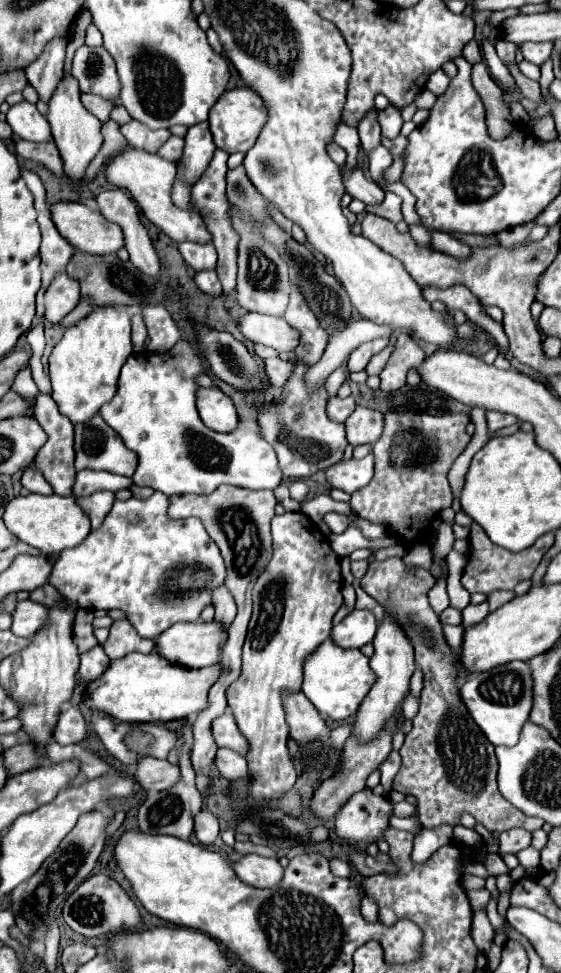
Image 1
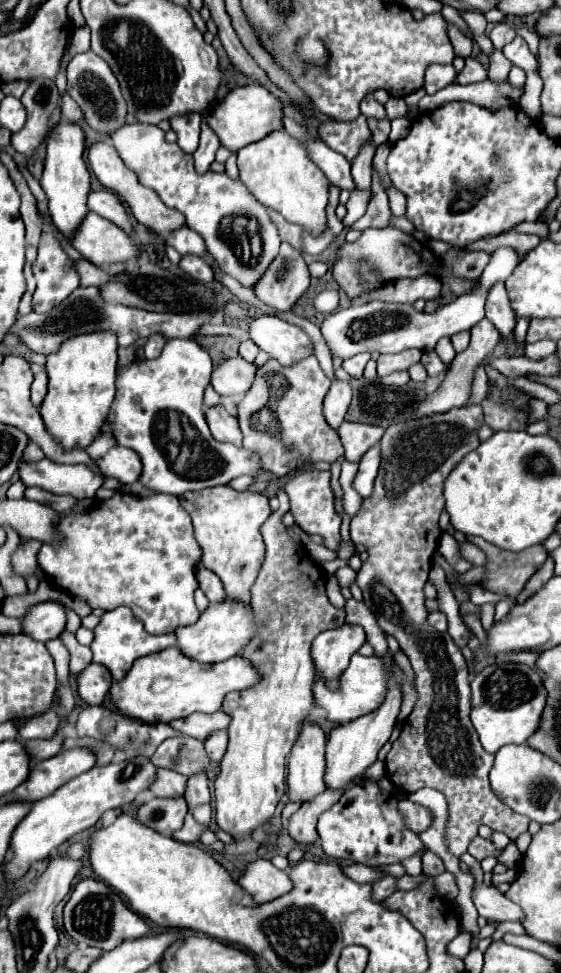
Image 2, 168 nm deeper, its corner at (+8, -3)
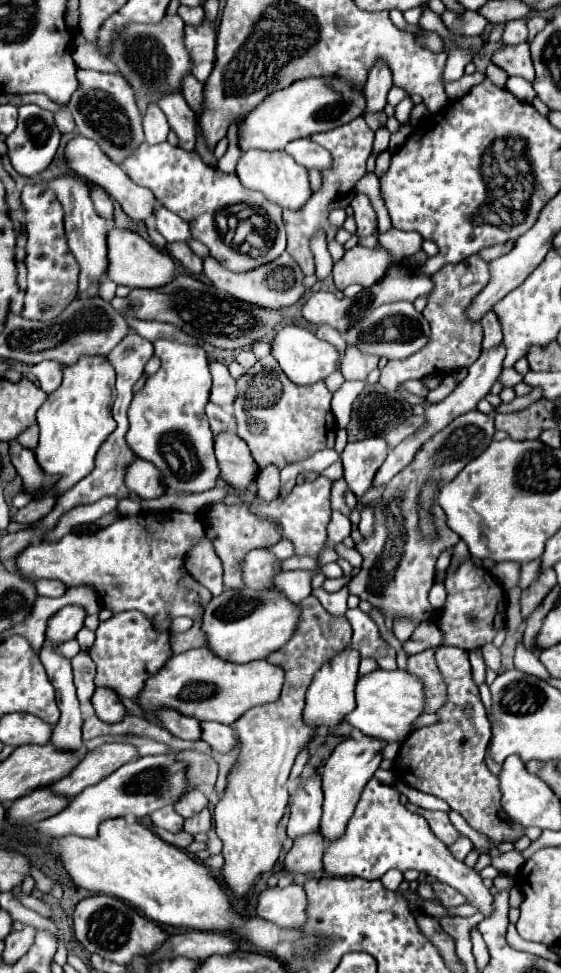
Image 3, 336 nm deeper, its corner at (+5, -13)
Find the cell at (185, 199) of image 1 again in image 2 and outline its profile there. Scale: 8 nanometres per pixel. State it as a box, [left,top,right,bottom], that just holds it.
[110,123,280,287]

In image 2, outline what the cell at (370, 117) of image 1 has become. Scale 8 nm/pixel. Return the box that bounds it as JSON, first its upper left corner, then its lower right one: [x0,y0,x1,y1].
[352,145,374,191]

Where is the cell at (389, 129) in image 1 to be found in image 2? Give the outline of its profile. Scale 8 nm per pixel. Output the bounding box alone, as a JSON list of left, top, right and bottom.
[360,93,386,119]

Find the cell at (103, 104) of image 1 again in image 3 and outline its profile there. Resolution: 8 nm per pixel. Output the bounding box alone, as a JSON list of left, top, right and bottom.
[55,107,75,133]

